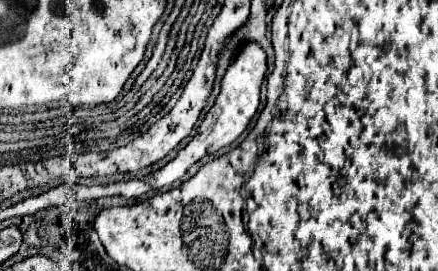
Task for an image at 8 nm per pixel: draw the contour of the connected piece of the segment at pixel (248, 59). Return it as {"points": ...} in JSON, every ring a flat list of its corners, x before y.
{"points":[[248,41,238,57,232,61,232,65,228,67,222,83,220,83,220,95,216,97,216,103,212,105,212,109,206,113,198,133,194,135,194,139,170,161,166,163,162,169,150,173,146,179,132,179,128,183,111,183,102,187,102,197,112,197,112,195,122,195,122,197,140,197,148,191,158,191,162,187,168,187,172,185,174,181,178,181,192,163,200,161,202,157,206,155,216,155,220,153,222,149,230,147,248,127,248,123,252,121,254,113,258,111,258,105,260,105,260,85,264,81,264,75,266,75,266,53,264,49,254,43,254,41]]}

